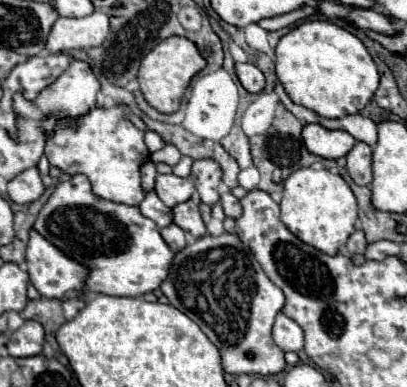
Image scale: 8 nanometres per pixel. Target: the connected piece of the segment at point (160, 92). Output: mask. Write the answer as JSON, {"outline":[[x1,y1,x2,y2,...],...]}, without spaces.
{"outline":[[174,35,164,39,162,43,158,43,140,63,140,71,138,71,138,81,140,81,140,89,146,97,146,101,162,111,162,113,176,113,180,109,180,101,192,81,192,77,196,73,200,73,206,67,206,59,202,55,202,51,198,49,198,45,186,37]]}

